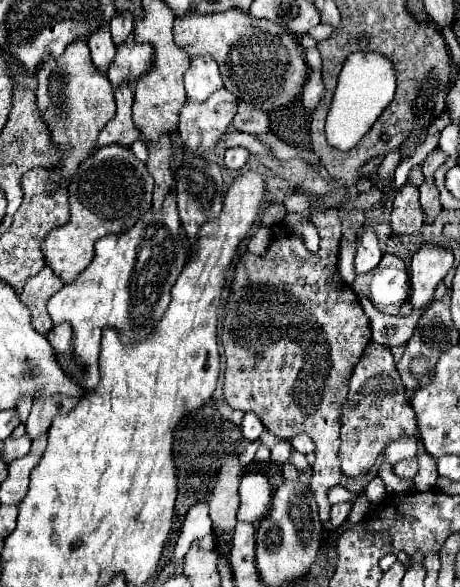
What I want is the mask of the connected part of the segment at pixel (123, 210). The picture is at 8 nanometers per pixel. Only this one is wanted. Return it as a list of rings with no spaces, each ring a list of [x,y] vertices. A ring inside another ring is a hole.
[[[105,145],[79,165],[75,177],[69,181],[67,191],[71,221],[47,235],[43,241],[43,253],[55,275],[59,275],[63,283],[73,283],[77,275],[93,261],[93,245],[97,239],[109,233],[123,233],[131,229],[151,209],[153,179],[129,147]]]

